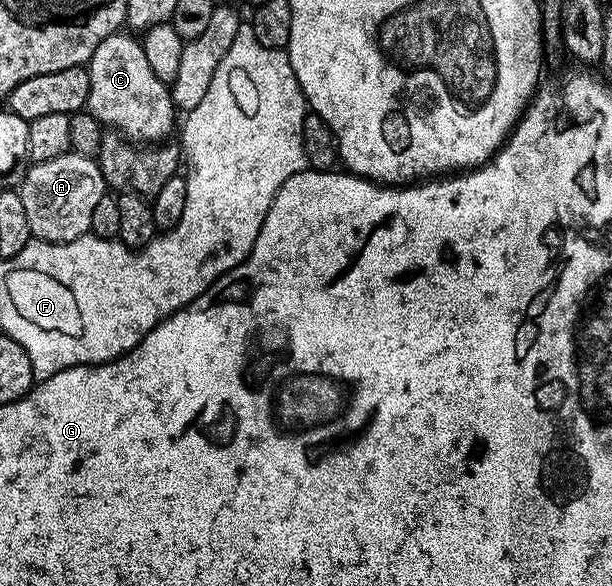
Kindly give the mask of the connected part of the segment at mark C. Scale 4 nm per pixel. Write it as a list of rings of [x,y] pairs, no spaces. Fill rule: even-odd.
[[[118,33],[107,37],[99,49],[95,49],[89,58],[87,70],[91,77],[91,93],[87,110],[106,128],[119,131],[130,141],[165,141],[170,138],[169,130],[173,127],[173,97],[170,88],[151,69],[151,61],[147,61],[147,53],[143,53],[140,38],[132,34]]]

